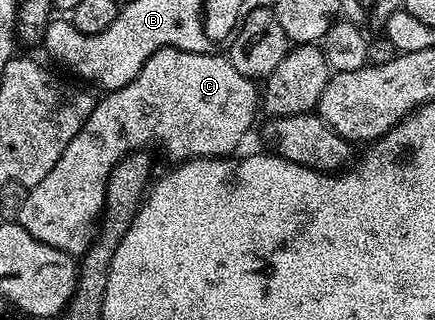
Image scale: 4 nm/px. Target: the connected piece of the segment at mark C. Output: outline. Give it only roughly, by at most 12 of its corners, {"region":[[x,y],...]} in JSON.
{"region":[[160,48],[107,91],[17,223],[81,258],[125,156],[226,158],[260,88]]}

